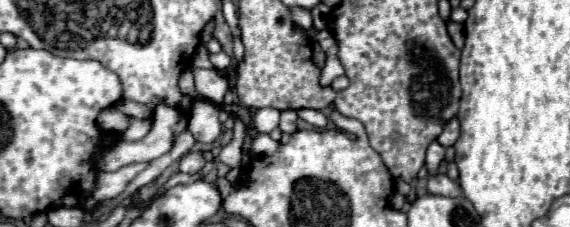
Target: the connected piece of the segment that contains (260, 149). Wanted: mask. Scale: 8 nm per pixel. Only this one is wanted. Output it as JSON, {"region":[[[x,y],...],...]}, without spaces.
{"region":[[[260,134],[254,140],[250,140],[250,148],[258,154],[258,156],[272,156],[278,152],[280,142],[272,140],[268,134]]]}

